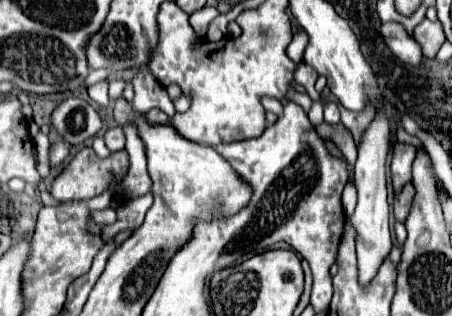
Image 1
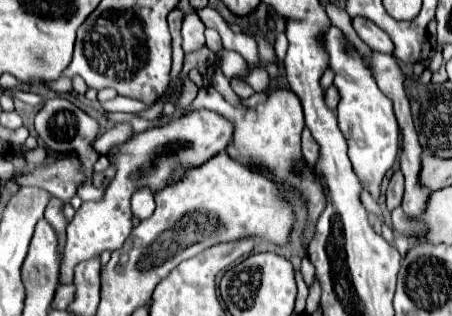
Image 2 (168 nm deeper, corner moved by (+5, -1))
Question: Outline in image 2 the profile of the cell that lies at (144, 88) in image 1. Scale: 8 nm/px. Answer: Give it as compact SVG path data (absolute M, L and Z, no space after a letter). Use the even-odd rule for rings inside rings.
M148 189L136 191L132 195L132 213L134 213L136 219L140 219L140 221L148 219L152 215L154 207L156 207L156 203L154 203L154 197L152 197L152 193Z

